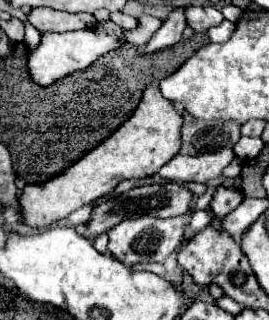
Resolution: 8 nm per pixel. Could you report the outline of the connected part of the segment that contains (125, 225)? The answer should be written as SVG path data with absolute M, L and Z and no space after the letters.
M186 214L178 216L178 218L170 218L170 220L156 220L150 216L128 218L108 232L108 236L110 236L108 250L114 258L118 258L126 266L132 266L138 262L164 262L182 244L182 234L186 230L186 222L188 222Z

